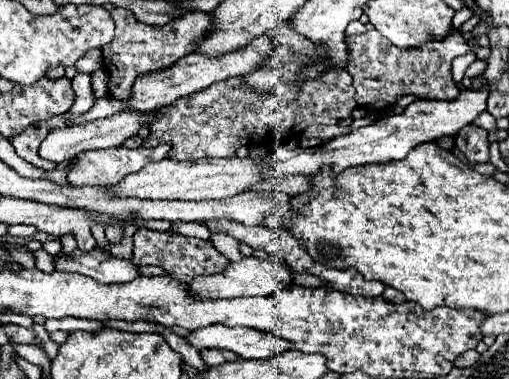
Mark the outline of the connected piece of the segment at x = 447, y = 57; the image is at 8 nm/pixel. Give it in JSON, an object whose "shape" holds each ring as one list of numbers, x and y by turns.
{"shape":[[377,30,347,38,348,74,354,78,356,102,360,108,382,112,400,96,414,94,428,100,454,100,460,94,460,88,454,84,450,68,453,60,471,52,471,47,461,36,456,35,456,42,435,41,414,48,399,49]]}

